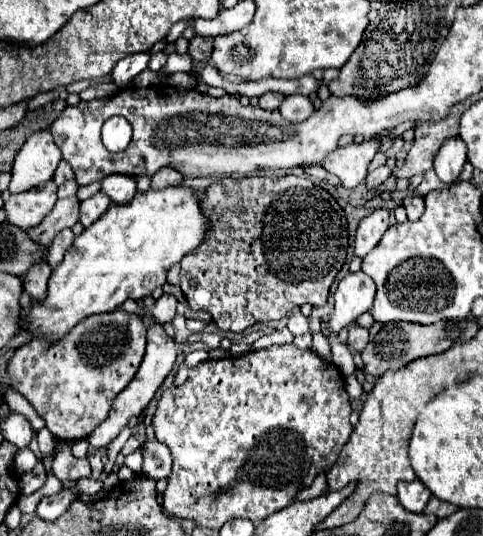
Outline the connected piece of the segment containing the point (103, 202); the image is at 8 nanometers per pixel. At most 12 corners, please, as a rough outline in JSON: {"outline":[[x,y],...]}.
{"outline":[[103,192],[81,202],[79,222],[87,228],[111,206]]}

